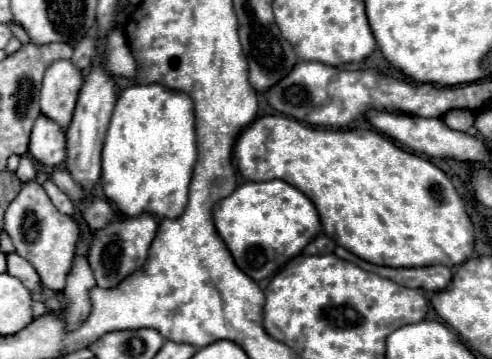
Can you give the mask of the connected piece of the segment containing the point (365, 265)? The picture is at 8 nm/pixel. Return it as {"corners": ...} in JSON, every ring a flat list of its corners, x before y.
{"corners":[[336,247,334,253,350,263,356,263,360,265,362,269,368,269,380,277,386,277,386,279,392,279,396,281,398,285,404,285,404,287,414,287,414,289,424,289,424,291,442,291,450,279,452,279,452,273,448,267,444,265,434,265,434,267,410,267,410,269,392,269,392,267,380,267,380,265,372,265,360,257,356,257,354,253,350,253,348,249,344,247]]}

